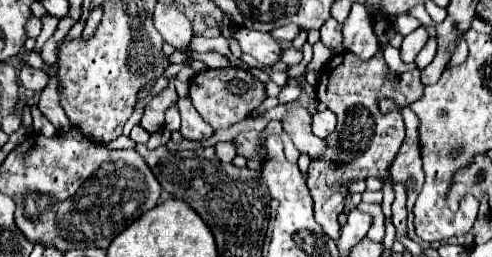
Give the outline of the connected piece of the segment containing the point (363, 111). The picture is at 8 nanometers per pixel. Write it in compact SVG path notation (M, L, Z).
M352 52L336 54L320 74L320 82L316 86L318 100L326 104L338 116L338 126L326 142L330 142L330 154L326 158L318 158L318 162L310 164L310 178L308 188L314 200L314 214L316 222L322 230L332 238L338 240L340 222L338 214L344 208L346 198L346 184L352 180L364 180L374 174L388 176L388 166L398 154L398 148L404 138L404 122L400 112L380 114L378 98L388 96L398 102L398 106L408 106L414 100L422 98L424 86L420 80L420 72L404 72L394 78L388 76L388 64L382 52L376 52L370 60L362 60Z

